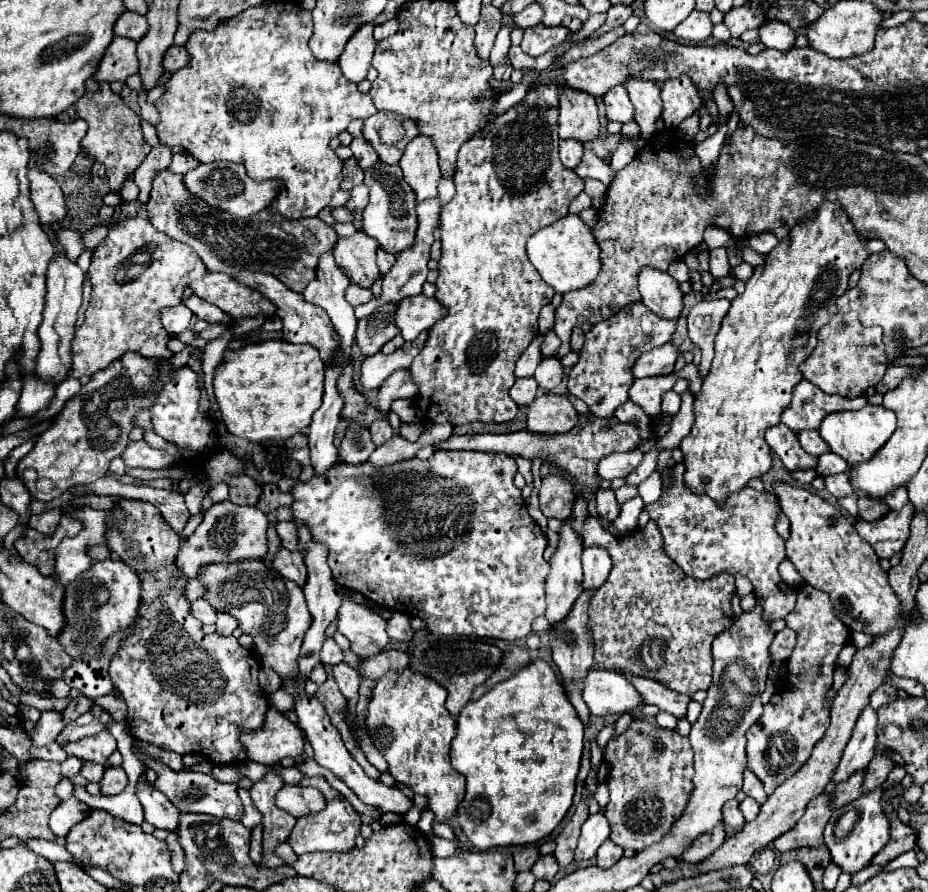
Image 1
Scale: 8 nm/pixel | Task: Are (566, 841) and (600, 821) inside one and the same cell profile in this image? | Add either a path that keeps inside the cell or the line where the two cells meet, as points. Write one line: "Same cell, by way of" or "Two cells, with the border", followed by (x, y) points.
Two cells, with the border (575, 861), (574, 851), (577, 847), (577, 842), (581, 833), (582, 825), (586, 822), (586, 819), (588, 819), (588, 817), (591, 815)

